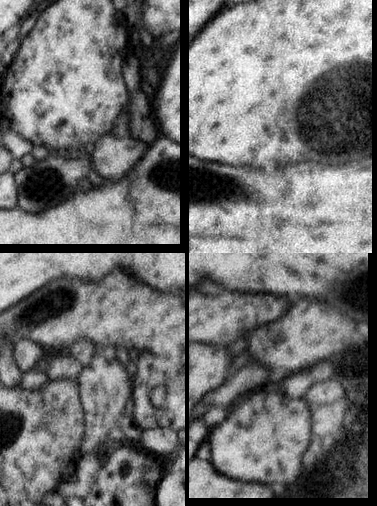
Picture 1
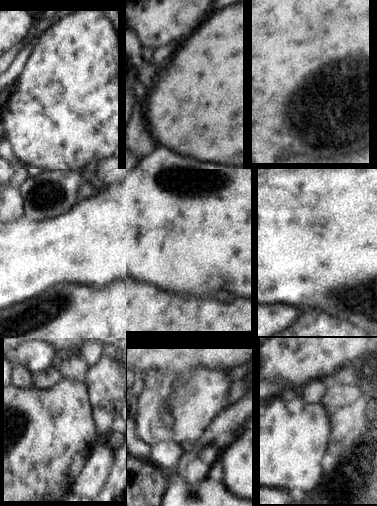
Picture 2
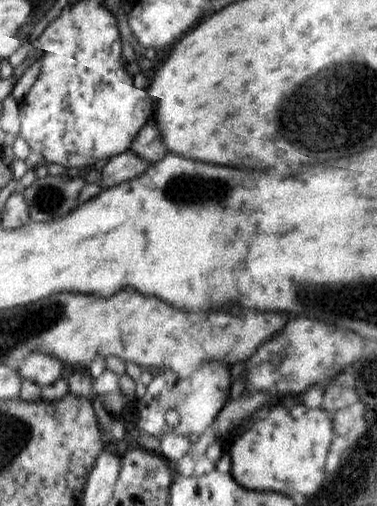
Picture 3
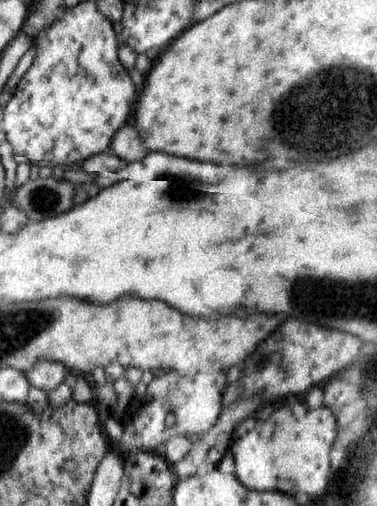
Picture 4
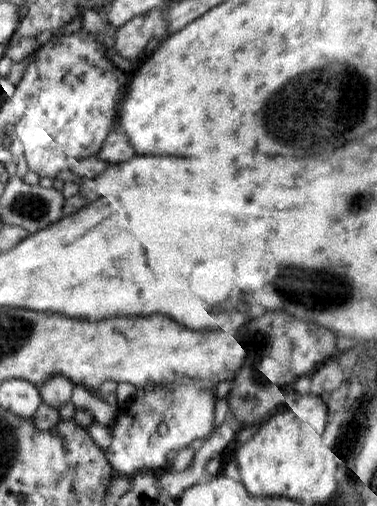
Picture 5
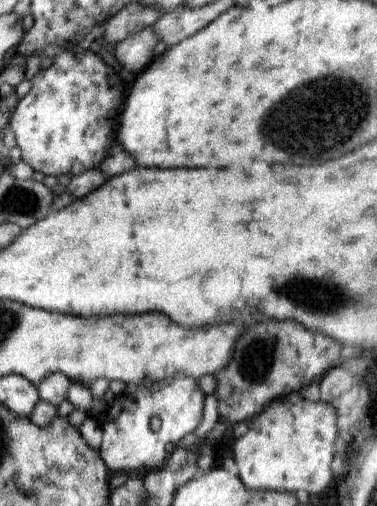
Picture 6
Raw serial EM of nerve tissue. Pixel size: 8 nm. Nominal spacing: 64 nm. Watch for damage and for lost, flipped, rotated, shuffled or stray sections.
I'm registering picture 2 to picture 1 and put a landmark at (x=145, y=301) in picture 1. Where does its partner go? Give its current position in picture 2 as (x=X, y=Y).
(x=148, y=295)

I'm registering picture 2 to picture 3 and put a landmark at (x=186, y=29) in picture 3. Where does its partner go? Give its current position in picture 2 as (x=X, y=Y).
(x=184, y=30)

